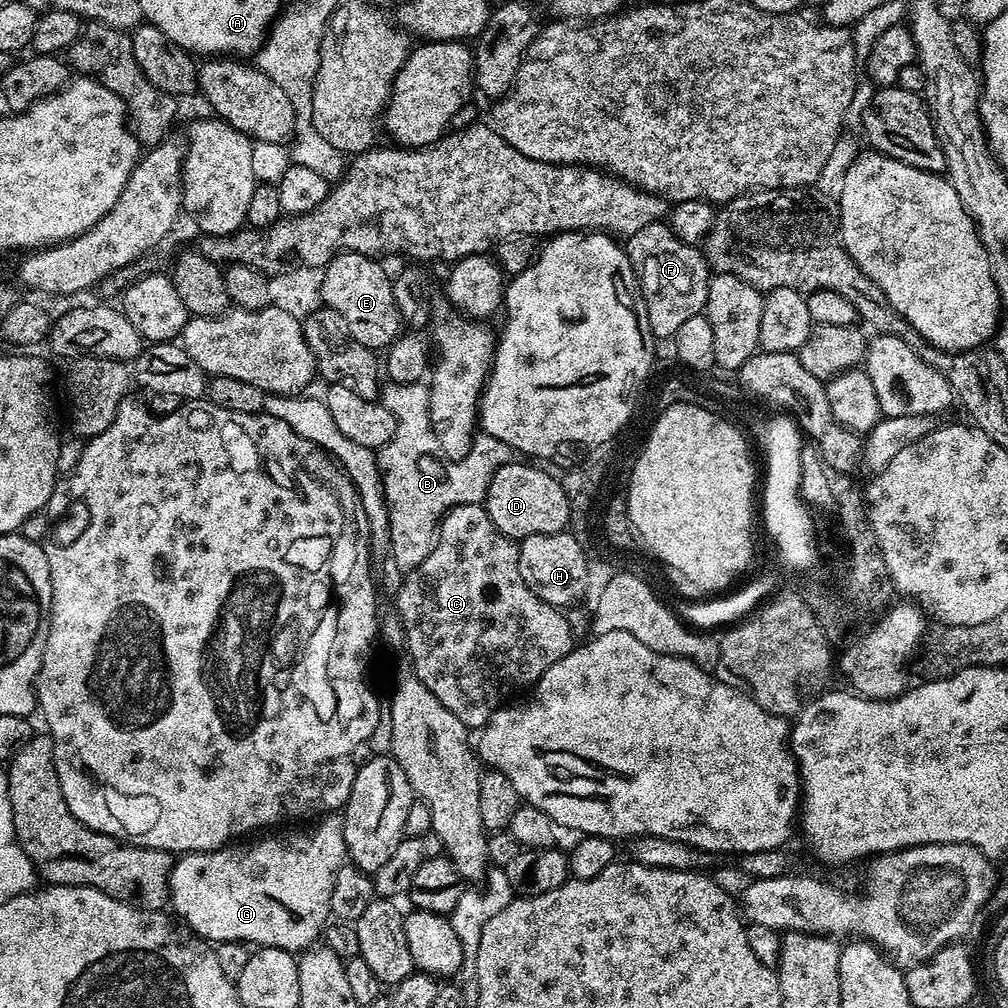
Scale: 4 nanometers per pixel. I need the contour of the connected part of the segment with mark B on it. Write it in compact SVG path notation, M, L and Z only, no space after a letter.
M388 382L381 387L378 397L396 419L394 438L379 449L378 457L389 512L390 560L403 570L426 562L430 550L436 545L440 521L445 514L459 504L483 504L490 478L514 460L512 448L506 446L506 442L483 434L473 439L467 458L455 462L447 459L440 451L438 438L434 438L429 391L429 385L424 382Z

